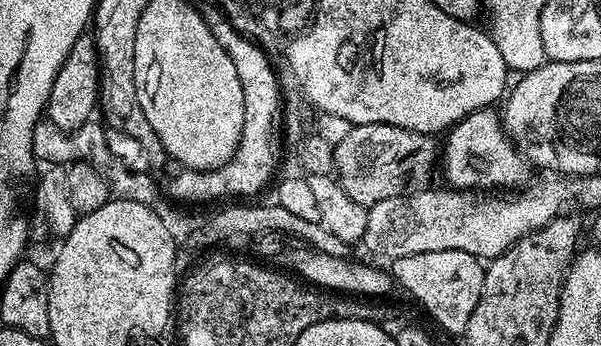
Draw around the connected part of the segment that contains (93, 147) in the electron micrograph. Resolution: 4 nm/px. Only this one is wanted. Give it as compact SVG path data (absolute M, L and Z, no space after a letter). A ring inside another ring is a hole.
M41 119L35 130L32 131L32 153L36 155L37 161L48 164L74 164L78 160L86 160L88 164L94 166L106 178L108 191L115 199L142 202L152 206L156 200L156 184L151 180L149 173L135 172L128 164L114 158L114 152L104 152L104 145L110 142L110 136L103 127L92 128L85 126L76 128L72 132L59 128L52 120ZM108 134L108 135L107 135ZM148 176L150 177L148 177Z

